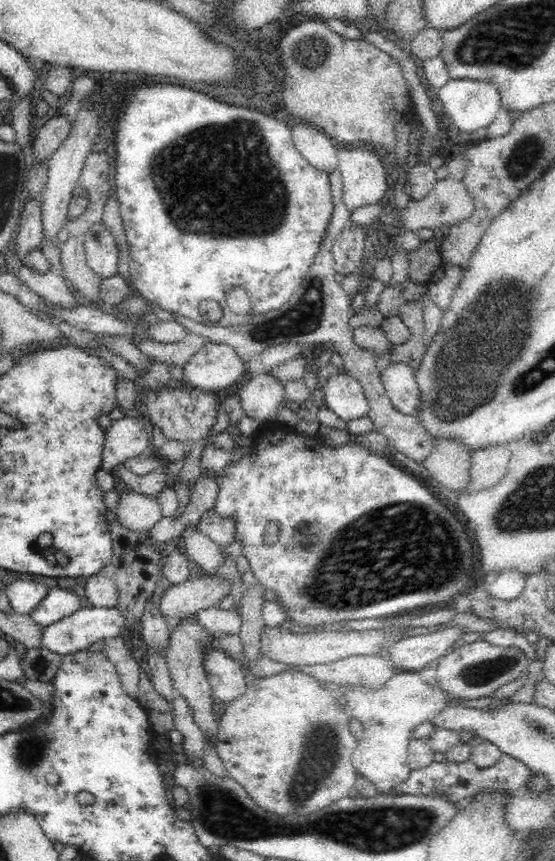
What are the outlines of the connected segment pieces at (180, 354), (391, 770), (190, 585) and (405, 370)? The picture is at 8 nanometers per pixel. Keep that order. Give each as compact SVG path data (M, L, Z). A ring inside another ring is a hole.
M187 332L185 338L175 343L156 343L148 340L138 340L136 342L137 350L142 348L144 355L148 358L154 358L158 362L164 362L166 365L178 365L184 367L196 352L200 352L206 343L210 343L200 335Z
M394 674L392 678L382 686L382 688L378 688L378 690L368 690L359 684L350 684L350 686L342 686L335 691L337 700L343 705L344 710L350 714L350 718L357 720L360 722L363 728L363 737L361 740L358 741L356 750L353 752L353 759L352 763L354 763L354 767L356 767L357 773L360 775L364 775L366 779L368 779L374 786L377 788L379 793L383 793L385 791L390 790L396 786L402 784L403 781L406 781L408 776L410 775L411 769L409 768L408 763L408 751L409 751L409 740L411 739L411 732L419 725L424 724L426 721L433 722L433 718L438 714L441 713L446 707L460 707L456 701L458 699L457 696L451 696L445 690L442 690L440 686L428 686L426 682L422 682L420 678L418 678L418 674Z
M205 576L200 580L188 580L176 586L170 585L161 595L156 610L172 632L180 623L192 619L201 610L214 607L229 594L228 583L220 576Z
M404 362L390 364L379 374L388 401L396 411L406 416L416 414L420 404L420 391L414 375L414 370Z

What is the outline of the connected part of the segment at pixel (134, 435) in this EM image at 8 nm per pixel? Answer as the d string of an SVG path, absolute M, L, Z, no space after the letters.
M124 416L112 421L110 428L104 432L100 471L112 472L127 460L148 454L148 433L149 429L143 426L141 418Z

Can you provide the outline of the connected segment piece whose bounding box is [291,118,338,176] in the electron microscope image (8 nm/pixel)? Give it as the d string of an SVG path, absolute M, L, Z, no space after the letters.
M294 118L291 120L293 143L302 158L308 161L310 166L318 171L324 171L329 176L338 166L336 144L328 139L324 132L318 131L312 125L294 121Z

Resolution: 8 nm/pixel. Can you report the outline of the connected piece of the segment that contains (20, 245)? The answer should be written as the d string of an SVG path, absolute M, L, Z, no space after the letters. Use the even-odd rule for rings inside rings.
M30 199L23 205L23 211L18 223L18 235L14 243L13 254L24 266L24 259L34 250L41 248L42 242L42 213L40 201Z

